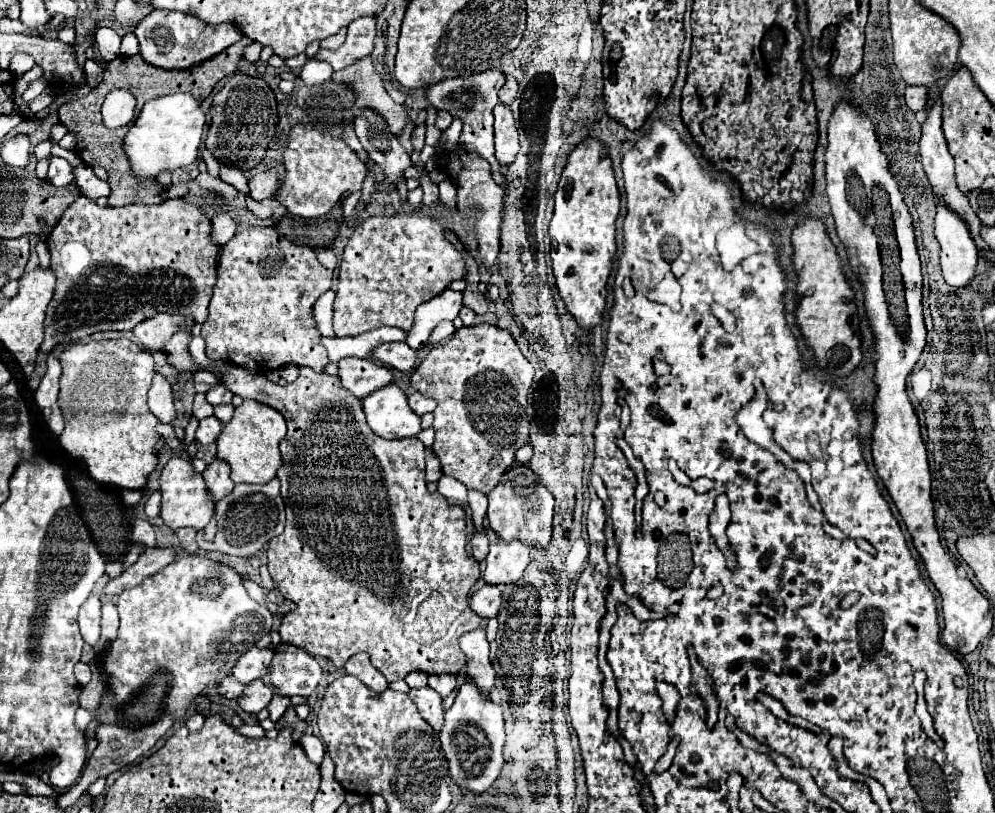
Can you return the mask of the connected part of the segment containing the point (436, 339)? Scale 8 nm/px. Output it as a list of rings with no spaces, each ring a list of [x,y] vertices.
[[[441,322],[439,326],[435,326],[435,330],[431,332],[431,336],[429,336],[429,346],[433,346],[433,344],[439,344],[439,342],[443,342],[443,340],[447,340],[451,334],[455,332],[455,328],[453,328],[453,322]]]

